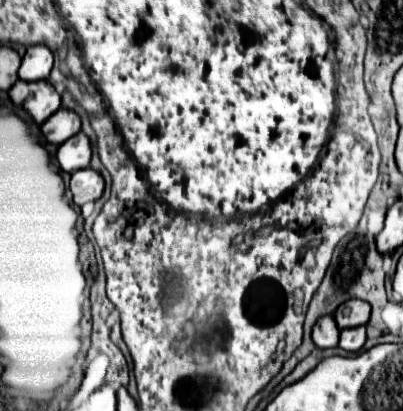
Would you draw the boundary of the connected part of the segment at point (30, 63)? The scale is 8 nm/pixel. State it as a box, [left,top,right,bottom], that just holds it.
[20,44,54,80]

